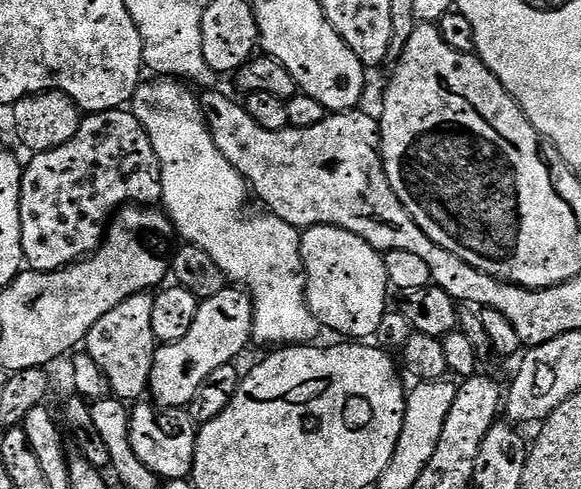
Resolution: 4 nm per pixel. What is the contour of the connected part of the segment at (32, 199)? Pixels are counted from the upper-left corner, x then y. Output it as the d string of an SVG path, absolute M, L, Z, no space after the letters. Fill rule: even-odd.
M124 108L88 114L82 120L79 131L75 131L75 135L70 141L63 143L63 147L55 147L51 151L34 153L28 159L30 160L29 165L27 161L21 175L21 246L25 256L24 264L34 273L53 273L57 269L65 269L68 265L74 265L81 258L94 253L101 245L111 215L116 213L120 206L132 203L153 207L161 201L161 192L163 191L161 164L155 155L155 147L151 147L151 139L147 135L147 131L143 131L139 119L135 119L133 112L126 111Z

